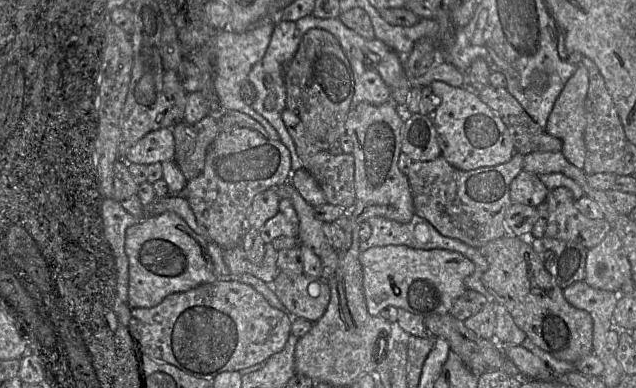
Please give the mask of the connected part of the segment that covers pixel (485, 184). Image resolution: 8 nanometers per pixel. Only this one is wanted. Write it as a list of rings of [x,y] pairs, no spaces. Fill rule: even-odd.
[[[515,151],[512,158],[506,163],[489,167],[480,167],[478,169],[470,171],[462,171],[453,167],[442,156],[439,156],[438,158],[432,161],[413,161],[410,170],[407,174],[407,178],[413,198],[415,214],[427,220],[441,235],[457,239],[471,247],[480,248],[489,241],[493,241],[503,237],[504,235],[506,235],[506,226],[504,223],[505,212],[508,209],[508,207],[512,204],[510,198],[510,184],[512,180],[523,170],[523,160],[524,155]]]

